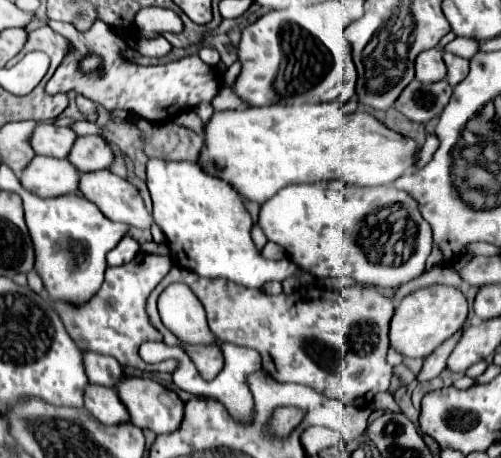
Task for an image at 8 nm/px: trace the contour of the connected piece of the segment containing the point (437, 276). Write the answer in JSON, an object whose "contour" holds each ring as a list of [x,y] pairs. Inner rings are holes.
{"contour":[[[438,265],[438,267],[434,267],[434,269],[426,271],[426,273],[422,273],[418,279],[406,283],[402,289],[398,289],[394,301],[400,301],[406,293],[412,293],[414,289],[420,289],[420,287],[424,287],[424,285],[434,285],[434,283],[452,285],[452,287],[460,289],[460,287],[464,285],[464,279],[460,277],[460,273],[458,273],[456,269],[452,269],[452,267],[448,269],[448,267],[440,267],[440,265]]]}

